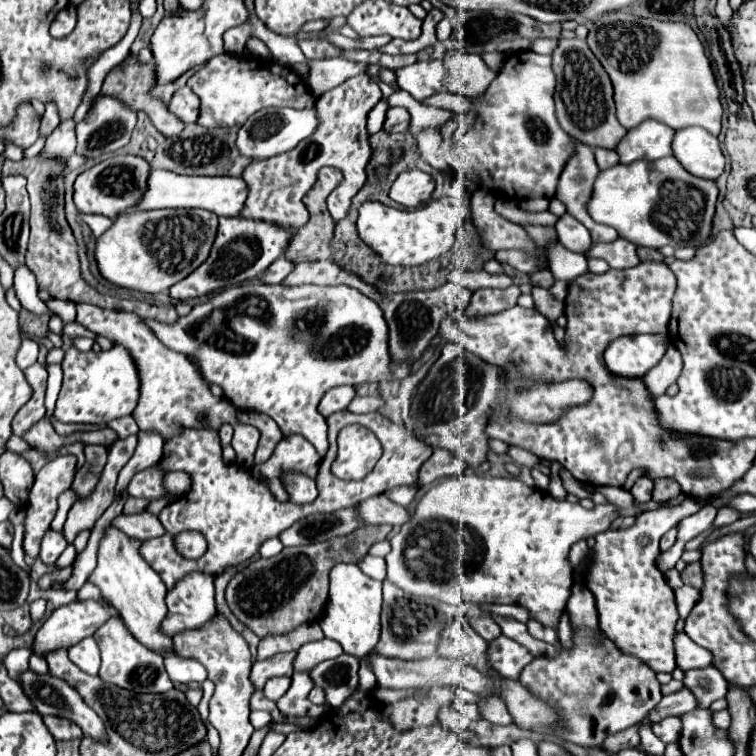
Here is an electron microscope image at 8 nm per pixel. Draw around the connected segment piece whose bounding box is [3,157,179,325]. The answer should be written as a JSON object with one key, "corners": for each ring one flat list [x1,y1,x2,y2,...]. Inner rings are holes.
{"corners":[[41,157,33,159,21,159,21,161,3,161,3,175,15,175,21,173,29,181,29,197,31,197,31,235,29,235,29,245,27,245,27,257,25,263,27,267,35,273,39,289,49,291,51,297,55,299,67,299,73,303,91,303,97,307,105,309,117,309,117,311,133,311,139,317,151,317,157,321,177,321,179,315,175,307,153,307,143,301,123,301,117,297,101,295,93,287,89,287,79,273,79,261,77,261,77,245,73,239,73,233,65,221,63,213,63,161,43,161]]}

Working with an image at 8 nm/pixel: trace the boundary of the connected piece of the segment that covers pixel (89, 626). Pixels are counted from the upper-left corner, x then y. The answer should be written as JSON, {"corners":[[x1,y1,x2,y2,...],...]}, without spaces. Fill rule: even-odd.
{"corners":[[73,601,69,605,63,605,59,609,55,609,45,621,43,625,37,629,35,633,35,641,33,641,33,653,39,657,45,657,47,653,51,653,53,649,69,649,75,643,79,643,85,637,91,637,93,631,97,627,101,627,111,615,115,615,117,611,113,607,107,607,103,603,97,601]]}

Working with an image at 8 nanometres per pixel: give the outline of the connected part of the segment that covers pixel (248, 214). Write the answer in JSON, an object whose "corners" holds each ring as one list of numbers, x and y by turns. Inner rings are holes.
{"corners":[[357,75,341,85,323,93,317,103,315,111,319,113,319,129,309,139,303,139,293,151,283,155,275,155,263,161,253,161,245,171,243,179,247,181,249,195,239,213,245,219,259,219,283,229,299,229,299,225,307,223,307,209,301,203,303,195,315,183,317,171,325,165,337,167,343,171,343,185,339,187,339,199,329,199,329,215,337,223,343,219,351,207,353,195,365,183,365,165,371,157,369,147,369,133,365,129,367,113,381,101,381,89,369,75]]}

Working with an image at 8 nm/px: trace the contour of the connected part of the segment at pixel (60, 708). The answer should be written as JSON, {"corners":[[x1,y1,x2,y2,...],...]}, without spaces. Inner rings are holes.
{"corners":[[33,671,23,673,21,679,23,679,21,685,23,685,25,693,29,695,31,703,35,705,37,713,41,713,41,715,55,715,55,717,69,719,71,723,79,725,81,731,83,731,83,735,91,737,93,741,103,741,103,739,107,737,105,725,103,725,103,721,99,719,99,715,97,715,95,711,91,711,91,709,85,705,85,701,81,699,81,695,79,695,71,685,67,685,63,679,57,679,57,677,49,675,49,673,45,673,45,675,35,675]]}

